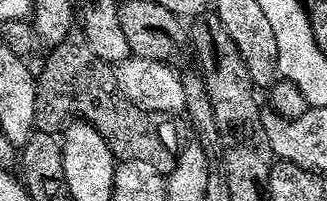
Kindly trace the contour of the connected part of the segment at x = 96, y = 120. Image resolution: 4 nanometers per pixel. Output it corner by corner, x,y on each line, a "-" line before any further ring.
67,40
53,47
49,51
50,56
46,63
42,66
42,71
40,69
37,71
38,95
36,96
36,116
34,117
35,127
43,130
45,134
57,135
71,120
90,122
100,132
100,136
104,136
108,148
138,146
138,160
144,160
163,172
169,171
176,156
166,158
166,154
158,146
158,140
154,134
158,134
162,138
162,146
164,146
164,138
168,136
168,154
176,154
175,129
170,123
173,121
167,120
160,114
151,114
149,110
142,110
132,100
126,98
117,84
115,67
111,63
100,60
100,56
96,56
96,52
92,52
92,48
88,48
85,41
74,41

